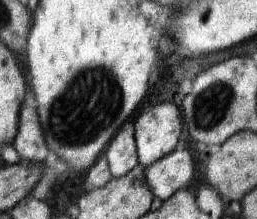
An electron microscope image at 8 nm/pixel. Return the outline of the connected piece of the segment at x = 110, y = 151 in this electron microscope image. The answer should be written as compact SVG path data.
M120 129L104 153L106 154L112 178L126 176L139 164L134 130Z

